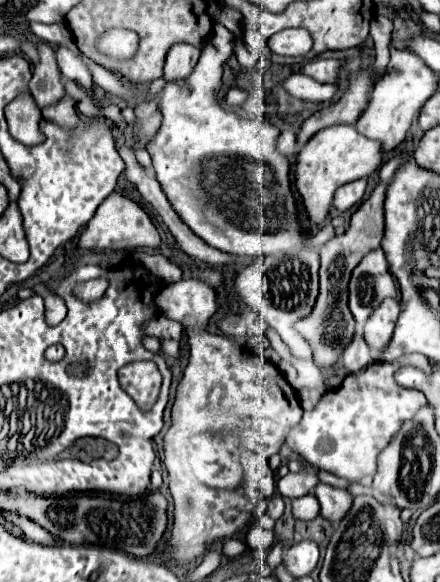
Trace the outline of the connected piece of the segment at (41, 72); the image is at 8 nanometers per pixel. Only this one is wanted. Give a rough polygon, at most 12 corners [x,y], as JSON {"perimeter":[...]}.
{"perimeter":[[38,42],[30,94],[40,108],[64,96],[50,44]]}

